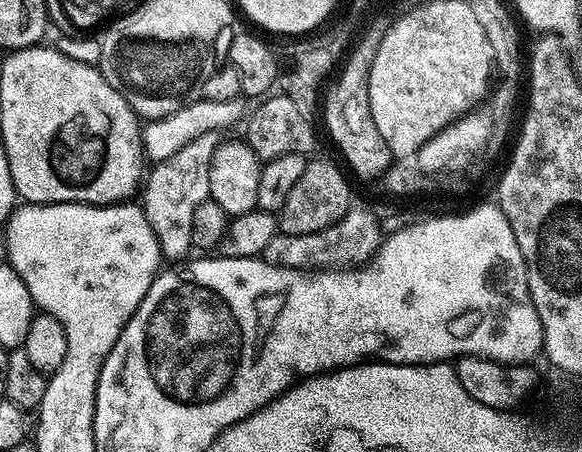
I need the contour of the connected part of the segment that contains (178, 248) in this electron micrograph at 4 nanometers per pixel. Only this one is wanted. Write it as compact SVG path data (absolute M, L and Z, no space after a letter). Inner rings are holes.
M207 133L194 139L194 143L182 147L178 155L170 155L170 159L155 162L143 182L142 210L158 241L161 258L168 260L169 257L172 260L169 262L179 262L189 256L188 252L193 252L190 222L193 219L194 207L198 203L209 200L210 163L217 144L218 137L215 133ZM179 257L184 258L179 259Z

